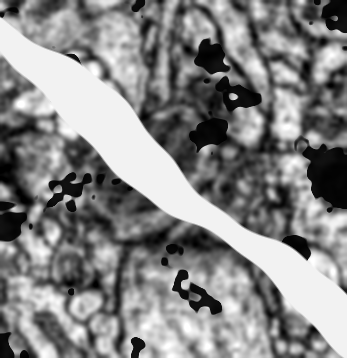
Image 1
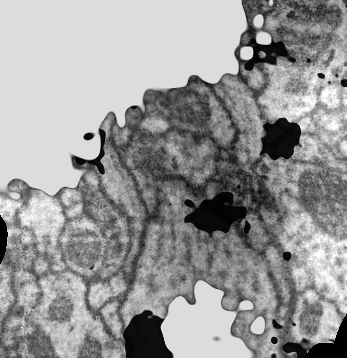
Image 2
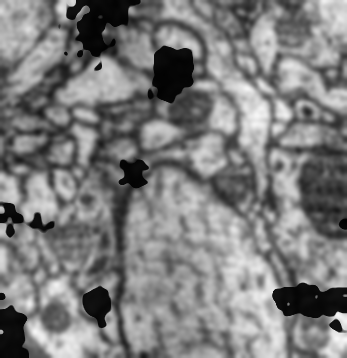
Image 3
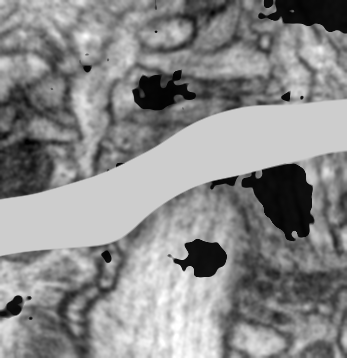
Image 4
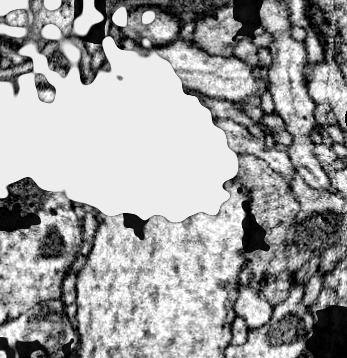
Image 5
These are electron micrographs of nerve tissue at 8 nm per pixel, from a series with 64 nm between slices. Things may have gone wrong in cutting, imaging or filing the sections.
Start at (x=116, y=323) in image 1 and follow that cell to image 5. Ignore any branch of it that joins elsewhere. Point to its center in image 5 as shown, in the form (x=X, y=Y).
(x=238, y=330)

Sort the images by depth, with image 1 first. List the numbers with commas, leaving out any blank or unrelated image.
1, 2, 3, 4, 5

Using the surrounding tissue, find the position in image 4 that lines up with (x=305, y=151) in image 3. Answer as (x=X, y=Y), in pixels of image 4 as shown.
(x=46, y=146)

